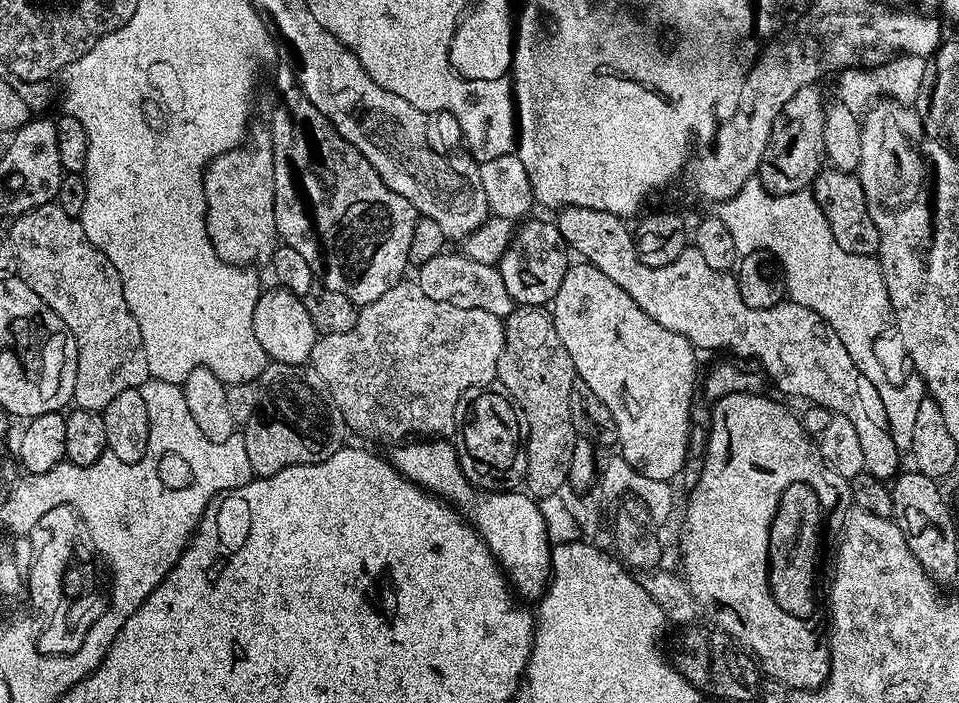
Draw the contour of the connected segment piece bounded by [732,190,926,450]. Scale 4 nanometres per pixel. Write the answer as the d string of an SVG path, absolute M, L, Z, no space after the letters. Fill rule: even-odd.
M811 191L769 195L767 199L768 205L753 206L752 212L756 215L756 220L750 221L748 228L733 227L737 257L743 258L749 255L750 250L765 248L780 259L780 264L784 267L783 283L787 295L788 292L792 295L789 296L791 303L814 310L838 336L846 348L846 354L850 354L856 363L861 377L876 387L880 404L884 407L883 419L896 447L901 450L911 449L914 442L914 421L918 418L918 406L926 399L926 392L919 379L891 380L876 354L876 343L888 331L893 331L896 322L890 294L886 294L886 282L879 259L876 256L854 254L837 242L822 206Z

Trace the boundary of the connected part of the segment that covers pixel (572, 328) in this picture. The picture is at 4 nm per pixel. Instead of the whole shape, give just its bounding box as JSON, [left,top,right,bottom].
[550,262,696,481]

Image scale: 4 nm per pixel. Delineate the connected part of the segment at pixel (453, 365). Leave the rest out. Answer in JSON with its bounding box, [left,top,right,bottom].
[310,278,504,440]

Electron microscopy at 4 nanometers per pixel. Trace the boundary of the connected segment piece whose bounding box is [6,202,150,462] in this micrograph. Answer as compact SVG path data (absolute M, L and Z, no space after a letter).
M54 202L31 208L11 224L6 238L16 251L19 279L25 280L30 290L66 322L76 343L78 370L72 395L75 407L102 410L107 451L120 460L137 459L148 441L148 411L139 389L150 377L142 334L126 306L114 262L86 238L79 219L66 214Z

